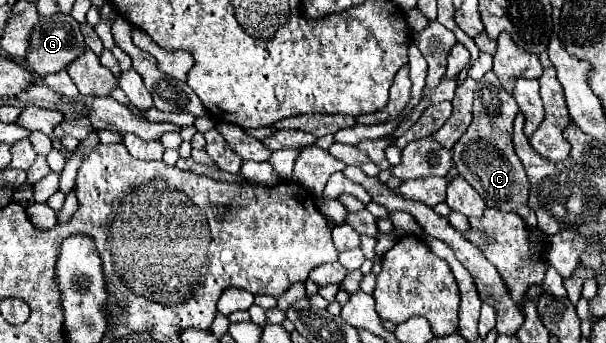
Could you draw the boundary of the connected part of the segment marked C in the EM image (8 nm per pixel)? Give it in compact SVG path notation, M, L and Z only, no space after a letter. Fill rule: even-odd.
M487 72L477 82L477 98L473 102L473 122L469 124L467 132L459 138L459 142L453 146L453 164L457 168L457 174L463 176L479 192L479 196L485 200L489 208L515 212L527 222L527 226L533 228L537 224L537 218L533 210L527 206L529 182L511 142L513 118L517 112L519 112L517 102L497 82L495 72ZM477 140L487 140L489 144L475 144Z

